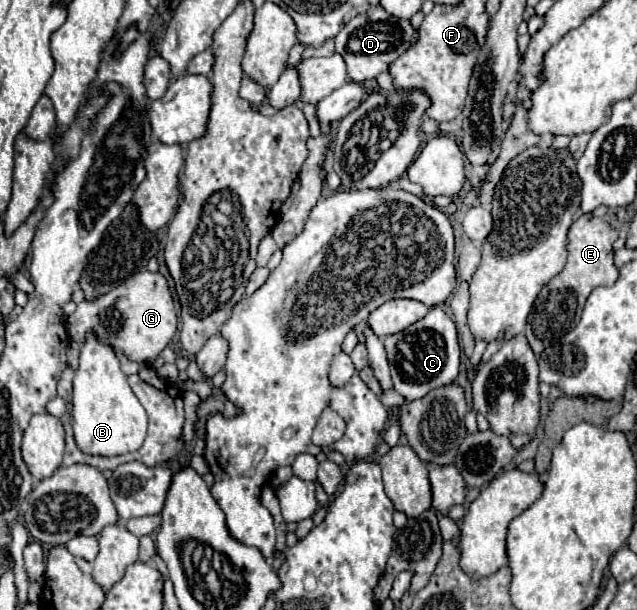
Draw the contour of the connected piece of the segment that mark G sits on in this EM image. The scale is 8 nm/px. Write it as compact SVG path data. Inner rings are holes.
M140 270L94 302L80 302L74 314L66 318L66 330L74 342L82 344L86 332L92 330L102 344L112 346L116 352L122 352L136 362L154 360L172 340L176 326L178 316L168 282L160 272L150 270Z

